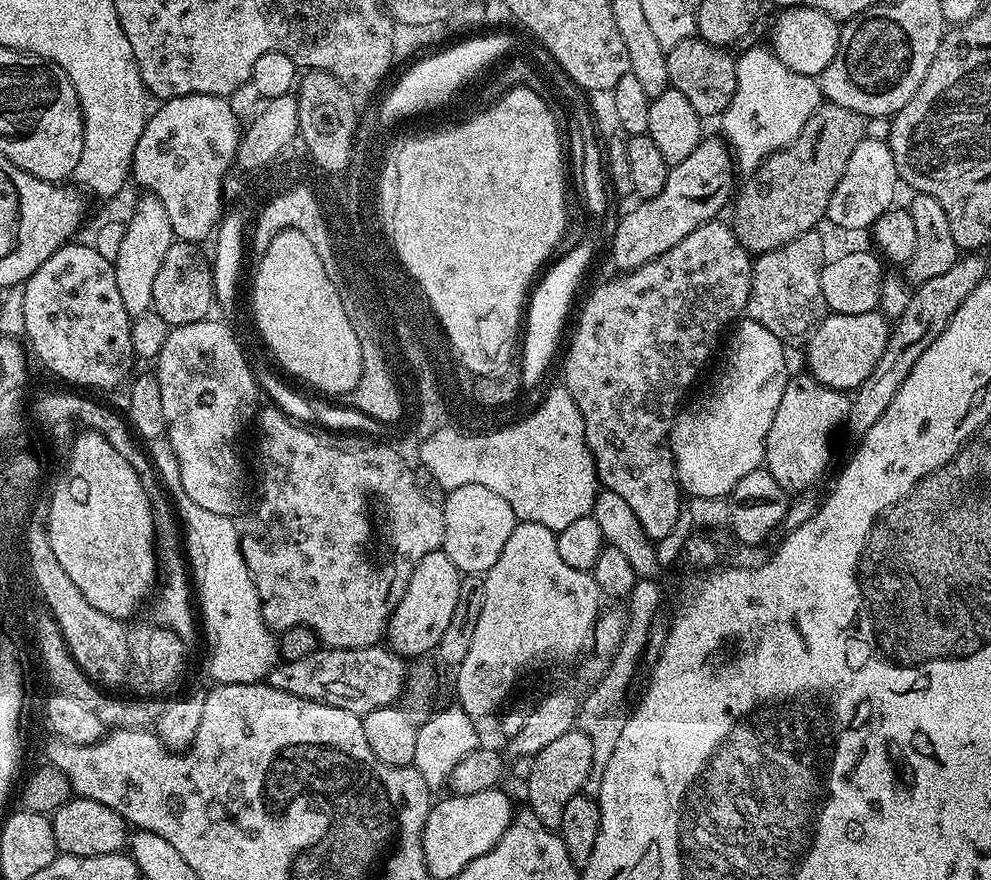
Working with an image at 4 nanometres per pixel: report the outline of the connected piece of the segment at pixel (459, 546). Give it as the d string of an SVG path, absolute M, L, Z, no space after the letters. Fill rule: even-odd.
M471 484L458 486L445 495L442 505L444 509L444 543L442 551L448 555L450 562L461 574L483 574L498 562L498 554L502 554L502 546L506 546L510 534L517 524L514 510L510 510L510 502L506 498L498 498L494 490L486 490L486 486Z

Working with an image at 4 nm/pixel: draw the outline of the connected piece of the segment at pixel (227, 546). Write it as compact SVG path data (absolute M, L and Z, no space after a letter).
M161 438L151 441L150 459L182 525L182 543L190 569L190 580L194 585L194 596L198 601L202 636L203 639L204 636L208 639L208 672L213 676L216 684L259 684L267 677L269 670L276 667L280 660L280 650L273 629L269 628L262 618L256 583L252 580L252 575L240 549L241 529L236 529L237 521L233 517L205 510L204 507L198 506L198 502L193 502L190 494L186 494L185 488L182 487L182 470L178 470L178 458L168 439Z

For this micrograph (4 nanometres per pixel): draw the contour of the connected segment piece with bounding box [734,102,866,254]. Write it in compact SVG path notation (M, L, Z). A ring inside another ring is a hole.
M821 103L796 143L767 156L745 179L748 181L739 187L734 198L734 231L748 253L778 250L778 246L786 246L786 242L813 231L816 223L827 217L830 194L834 194L834 186L846 171L846 160L854 146L866 138L864 122L865 117L846 110L846 106Z

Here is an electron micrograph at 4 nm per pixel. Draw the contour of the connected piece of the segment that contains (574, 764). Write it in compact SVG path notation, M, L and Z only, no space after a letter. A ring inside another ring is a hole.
M579 730L562 734L562 738L538 750L538 754L534 756L530 778L526 783L526 789L528 789L526 804L534 814L538 814L538 822L542 822L553 830L559 829L562 810L566 810L566 802L583 793L584 783L591 769L592 740Z

